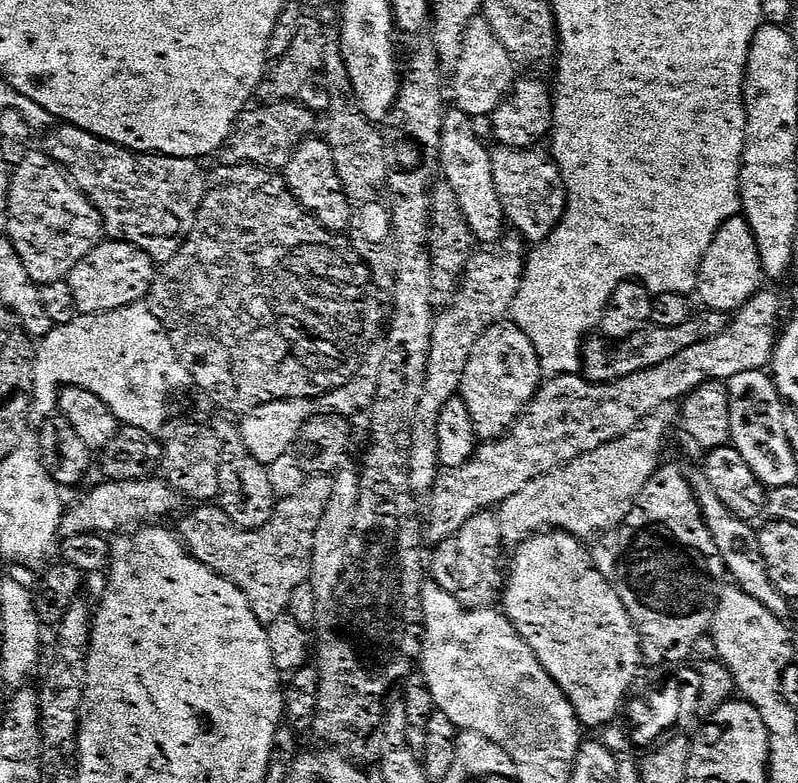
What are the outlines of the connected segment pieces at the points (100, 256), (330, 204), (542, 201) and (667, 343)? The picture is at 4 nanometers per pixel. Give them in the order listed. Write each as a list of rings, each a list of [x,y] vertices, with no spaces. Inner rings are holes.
[[[101,243],[70,277],[73,296],[81,313],[114,312],[139,305],[141,302],[147,301],[144,300],[147,296],[149,299],[150,293],[157,283],[158,265],[156,261],[132,244],[108,243],[112,244]]]
[[[308,138],[303,141],[293,151],[292,159],[288,161],[286,168],[287,171],[296,172],[290,176],[290,188],[294,193],[297,200],[300,201],[302,207],[306,211],[312,213],[314,219],[316,219],[322,227],[328,229],[330,232],[337,234],[344,234],[344,231],[351,229],[354,224],[354,208],[353,205],[348,205],[350,203],[350,196],[344,192],[344,181],[340,178],[339,172],[336,169],[336,160],[332,157],[333,147],[327,143],[324,138]]]
[[[496,146],[491,149],[492,169],[496,189],[502,198],[506,198],[506,216],[509,221],[516,223],[516,228],[532,243],[539,246],[551,236],[564,218],[568,210],[569,194],[568,187],[564,184],[564,176],[551,155],[540,153],[540,150],[525,150],[523,148],[509,148],[507,146]]]
[[[704,310],[693,315],[692,319],[679,325],[676,328],[660,328],[649,326],[643,332],[632,336],[629,340],[617,343],[612,356],[607,352],[605,341],[600,338],[592,338],[587,341],[584,349],[584,363],[582,372],[587,379],[594,384],[611,385],[613,382],[624,379],[628,375],[638,374],[639,371],[646,371],[660,366],[675,355],[692,348],[695,344],[714,339],[718,333],[724,332],[730,326],[730,316],[727,312],[713,312]]]

